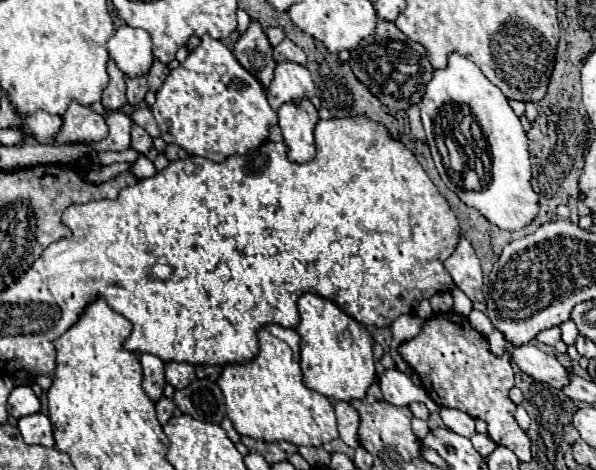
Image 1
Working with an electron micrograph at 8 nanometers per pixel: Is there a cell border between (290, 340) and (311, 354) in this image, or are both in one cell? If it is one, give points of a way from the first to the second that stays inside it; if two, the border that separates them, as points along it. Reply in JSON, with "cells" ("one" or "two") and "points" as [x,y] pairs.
{"cells":"two","points":[[295,329],[301,337],[300,367],[302,368],[304,383],[310,389],[333,401]]}

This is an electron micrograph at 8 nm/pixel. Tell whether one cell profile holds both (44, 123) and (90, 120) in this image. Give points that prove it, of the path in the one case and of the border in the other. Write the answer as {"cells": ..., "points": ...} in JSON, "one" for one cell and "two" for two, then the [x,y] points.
{"cells":"two","points":[[53,143],[54,139],[56,139],[56,137],[58,136],[58,133],[60,133],[60,129],[62,129],[62,116]]}

